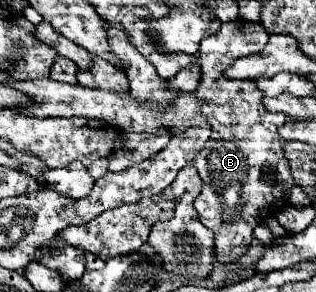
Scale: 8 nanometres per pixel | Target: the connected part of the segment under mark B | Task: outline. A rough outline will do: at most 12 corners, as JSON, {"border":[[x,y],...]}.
{"border":[[237,18],[203,38],[195,158],[215,256],[247,254],[295,186],[255,82],[223,76],[269,32]]}

